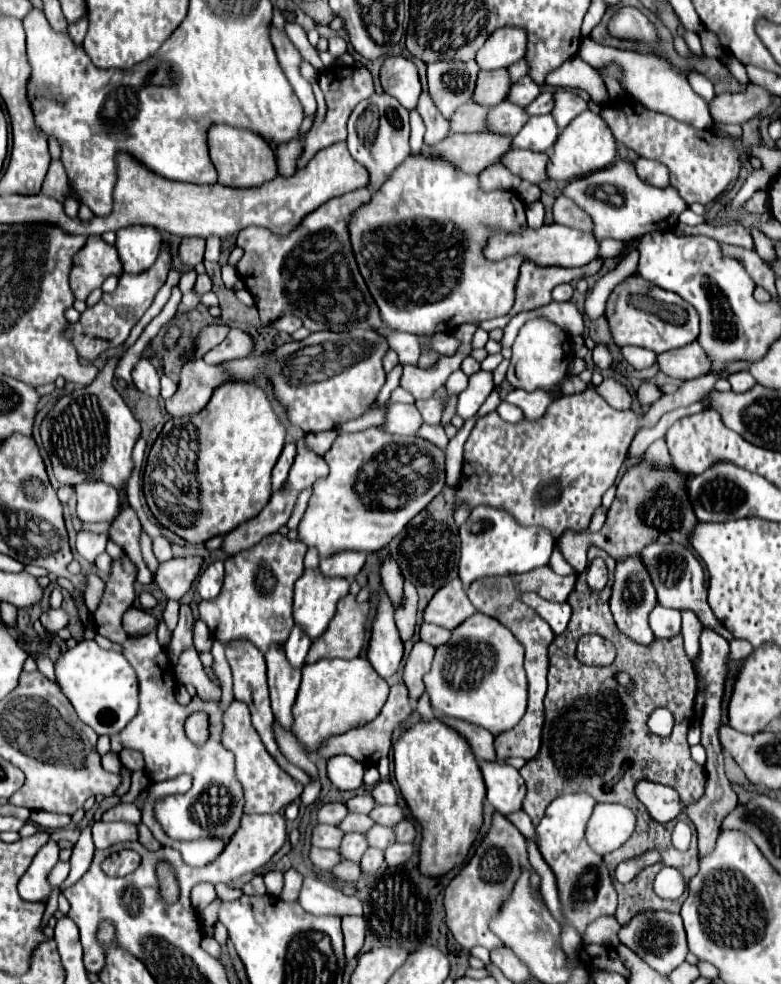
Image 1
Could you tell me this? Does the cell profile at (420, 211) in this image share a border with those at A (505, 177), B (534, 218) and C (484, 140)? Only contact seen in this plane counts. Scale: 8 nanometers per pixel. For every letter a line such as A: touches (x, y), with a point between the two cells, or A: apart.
A: touches (495, 188)
B: touches (525, 214)
C: touches (451, 161)

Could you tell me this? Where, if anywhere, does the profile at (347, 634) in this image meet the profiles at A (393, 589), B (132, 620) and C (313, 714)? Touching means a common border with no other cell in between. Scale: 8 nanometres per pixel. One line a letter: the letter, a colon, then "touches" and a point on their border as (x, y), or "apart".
A: apart
B: apart
C: touches (335, 657)

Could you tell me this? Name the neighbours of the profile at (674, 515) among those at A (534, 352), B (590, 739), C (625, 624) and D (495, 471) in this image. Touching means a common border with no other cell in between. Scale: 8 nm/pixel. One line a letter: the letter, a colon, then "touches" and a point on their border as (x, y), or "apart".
A: apart
B: touches (603, 550)
C: touches (628, 555)
D: touches (572, 530)

